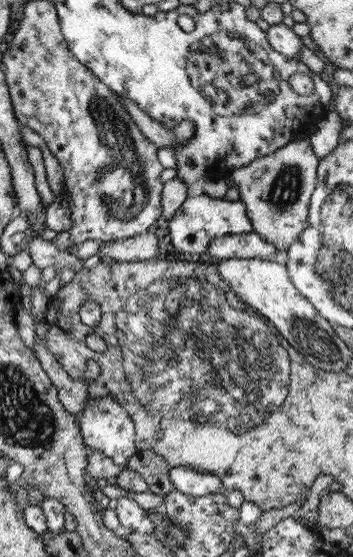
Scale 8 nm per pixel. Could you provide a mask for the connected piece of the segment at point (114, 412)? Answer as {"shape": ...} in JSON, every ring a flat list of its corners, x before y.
{"shape":[[88,398,81,413,75,416,83,444,97,450,104,457,110,458,114,465,123,468,124,463,138,450,134,444,135,426,129,414,113,399]]}

